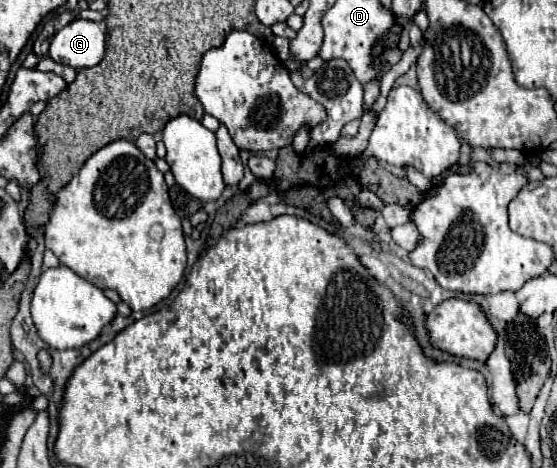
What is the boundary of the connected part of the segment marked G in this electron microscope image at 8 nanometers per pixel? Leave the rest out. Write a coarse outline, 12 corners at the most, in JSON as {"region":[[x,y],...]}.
{"region":[[77,18],[53,36],[49,58],[75,70],[105,56],[105,32]]}

